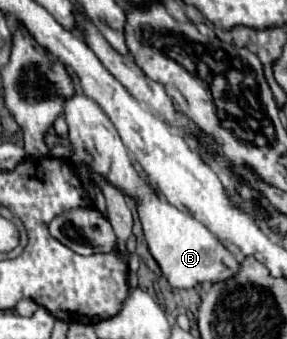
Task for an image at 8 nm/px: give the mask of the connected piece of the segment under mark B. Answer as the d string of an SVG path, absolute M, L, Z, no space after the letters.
M75 94L69 102L65 102L65 120L69 126L69 142L71 142L71 162L87 164L93 172L97 172L107 184L119 188L129 198L135 200L139 220L143 226L143 234L149 246L151 256L157 260L163 276L173 288L195 288L197 284L217 284L235 276L241 268L237 258L219 242L215 234L211 234L201 222L197 222L191 214L185 214L171 206L165 198L155 194L149 182L137 172L129 150L121 142L115 126L105 118L105 112L89 100L85 94Z

